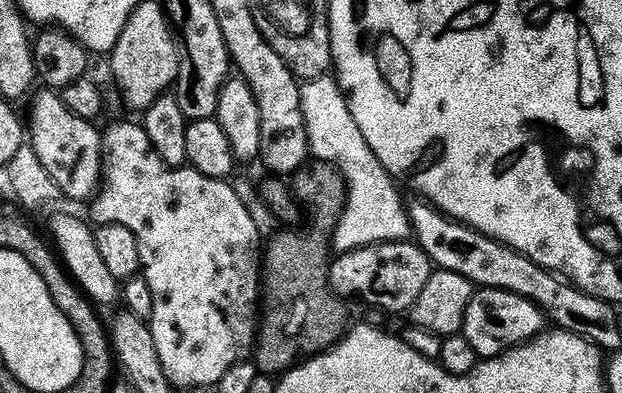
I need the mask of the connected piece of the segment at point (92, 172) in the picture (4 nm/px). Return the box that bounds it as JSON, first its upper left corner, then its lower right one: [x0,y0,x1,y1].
[26,88,102,203]

